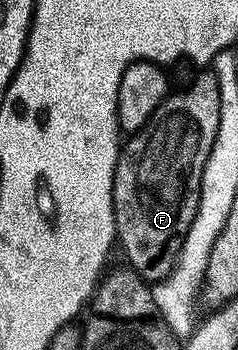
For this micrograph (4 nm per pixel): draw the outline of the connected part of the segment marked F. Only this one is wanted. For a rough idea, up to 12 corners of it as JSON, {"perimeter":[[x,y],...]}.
{"perimeter":[[220,82],[174,90],[121,145],[114,235],[176,266],[220,126]]}

